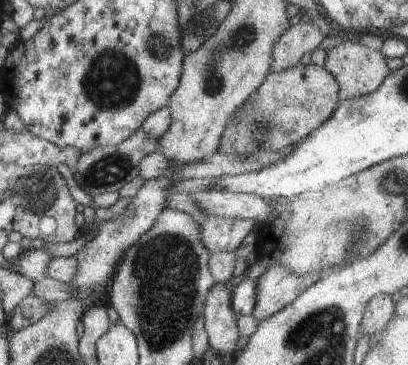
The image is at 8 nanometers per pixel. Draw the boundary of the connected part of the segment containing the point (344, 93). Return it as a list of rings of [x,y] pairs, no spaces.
[[[348,40],[328,51],[324,68],[338,81],[340,102],[365,97],[374,92],[390,74],[386,59],[380,50],[366,48],[360,43]]]

